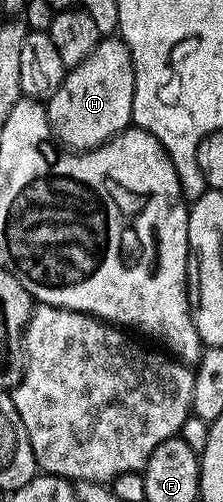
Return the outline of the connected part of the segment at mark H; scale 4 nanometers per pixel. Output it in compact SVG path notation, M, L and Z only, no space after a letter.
M103 37L79 66L67 69L60 88L45 103L53 137L74 152L102 146L131 125L133 95L132 52L121 37Z

